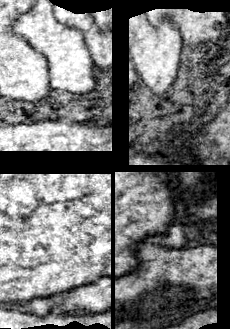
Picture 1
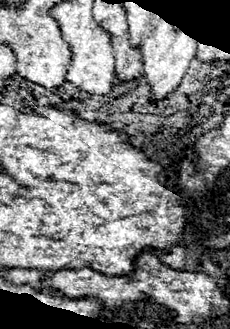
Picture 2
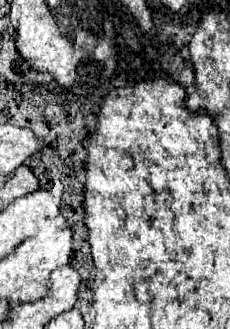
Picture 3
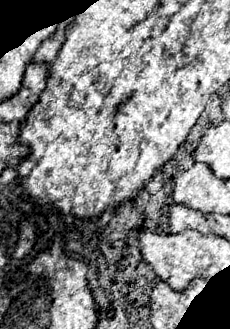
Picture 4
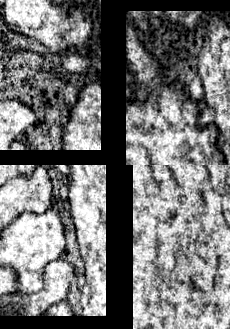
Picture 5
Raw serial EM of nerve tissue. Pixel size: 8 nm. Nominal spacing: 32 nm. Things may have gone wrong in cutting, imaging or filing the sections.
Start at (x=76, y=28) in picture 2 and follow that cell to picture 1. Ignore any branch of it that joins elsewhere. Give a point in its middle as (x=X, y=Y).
(x=70, y=66)

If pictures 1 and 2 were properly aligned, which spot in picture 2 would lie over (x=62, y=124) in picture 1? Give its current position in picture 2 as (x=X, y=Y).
(x=65, y=117)

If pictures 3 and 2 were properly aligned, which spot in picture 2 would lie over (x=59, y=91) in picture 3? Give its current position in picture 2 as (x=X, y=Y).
(x=201, y=133)

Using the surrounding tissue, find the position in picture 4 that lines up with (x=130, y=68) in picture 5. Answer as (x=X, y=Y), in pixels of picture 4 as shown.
(x=38, y=238)

